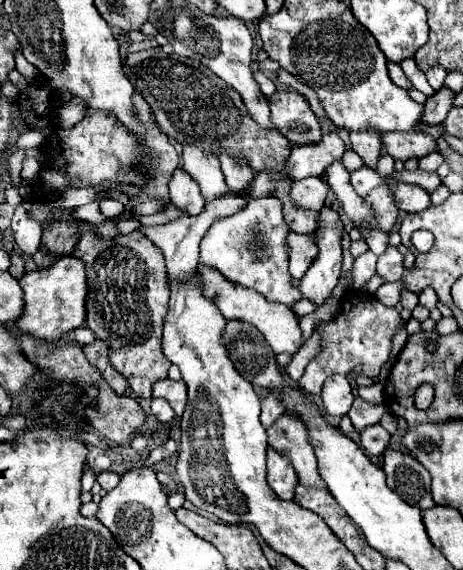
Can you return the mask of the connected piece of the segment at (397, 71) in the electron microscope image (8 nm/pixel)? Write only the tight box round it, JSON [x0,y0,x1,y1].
[388,63,412,89]

